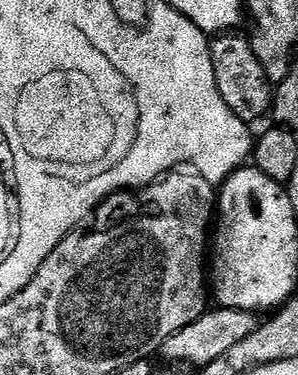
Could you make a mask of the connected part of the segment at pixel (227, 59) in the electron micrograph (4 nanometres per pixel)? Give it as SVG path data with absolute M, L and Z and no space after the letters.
M231 30L210 40L212 70L216 70L216 86L220 89L220 98L224 98L224 106L228 106L228 110L245 124L253 125L254 120L269 113L274 103L275 85L270 83L268 74L264 74L264 66L260 66L260 58L256 58L256 50L252 50L249 35L241 36L240 33Z

